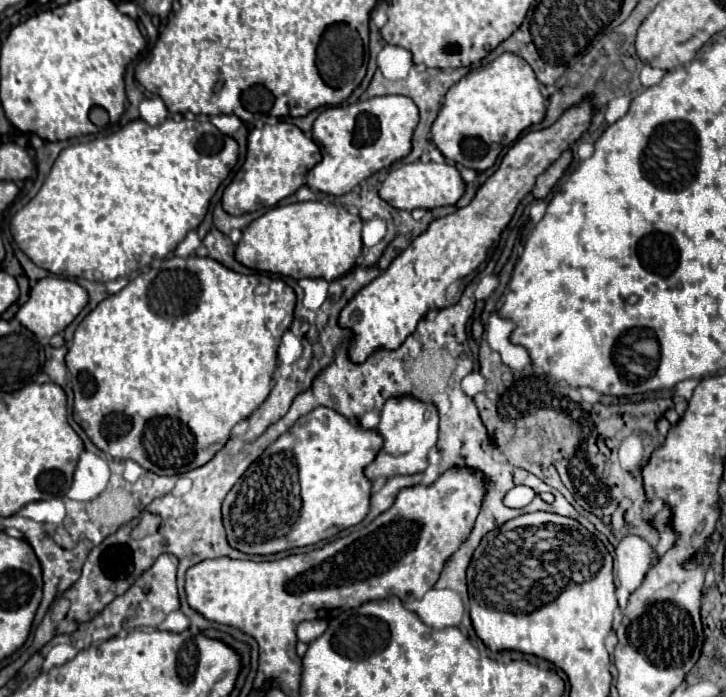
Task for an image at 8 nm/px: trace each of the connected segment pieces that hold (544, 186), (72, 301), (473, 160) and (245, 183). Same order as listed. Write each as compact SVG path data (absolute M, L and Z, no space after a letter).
M566 150L552 166L548 166L548 170L544 170L544 172L536 178L536 184L534 184L534 190L532 190L534 198L546 198L546 196L548 196L548 192L552 190L552 186L560 180L560 176L564 174L564 170L568 168L570 160L572 160L572 152Z
M46 276L32 286L28 302L22 304L20 310L16 312L16 320L40 338L42 336L54 336L54 334L62 332L80 314L80 310L86 306L86 302L88 302L86 290L80 284L76 284L74 280L58 278L58 276Z
M504 52L492 60L492 62L470 70L460 82L456 82L444 98L444 104L440 108L438 118L432 124L432 142L438 146L438 150L446 156L446 160L474 168L478 172L488 170L494 166L496 158L504 148L514 144L522 130L526 130L532 124L538 124L544 120L546 114L546 102L540 92L540 82L524 58Z
M278 122L274 126L254 128L248 136L248 154L242 168L236 172L222 196L222 208L232 214L254 212L258 208L272 208L282 198L294 194L306 180L306 174L320 162L320 146L308 138L298 126Z

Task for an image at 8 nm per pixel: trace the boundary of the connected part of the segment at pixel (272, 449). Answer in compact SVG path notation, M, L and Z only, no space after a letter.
M314 408L270 444L226 494L222 502L222 520L228 544L250 556L272 556L288 548L316 544L336 536L344 528L360 524L370 510L372 488L372 482L362 470L376 458L380 446L382 438L376 430L364 432L362 428L352 426L332 408Z

